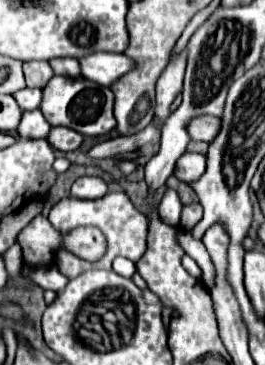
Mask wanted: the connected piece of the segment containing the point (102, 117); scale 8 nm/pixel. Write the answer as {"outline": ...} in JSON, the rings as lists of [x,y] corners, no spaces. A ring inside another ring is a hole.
{"outline":[[[54,75],[46,83],[46,87],[42,89],[40,111],[46,117],[46,121],[50,125],[70,127],[82,135],[98,137],[98,135],[106,135],[108,131],[112,131],[116,127],[116,119],[114,119],[112,109],[114,109],[114,93],[110,91],[110,87],[92,83],[84,77]]]}

